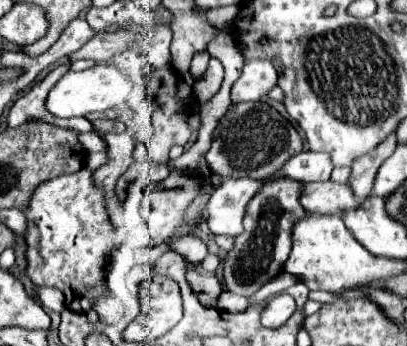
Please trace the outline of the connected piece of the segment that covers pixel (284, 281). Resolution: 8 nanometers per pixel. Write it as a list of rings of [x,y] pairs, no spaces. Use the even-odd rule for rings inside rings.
[[[286,272],[280,273],[276,278],[270,280],[262,286],[262,288],[256,292],[253,296],[249,298],[249,304],[254,305],[258,302],[266,301],[271,298],[273,295],[276,295],[288,287],[298,283],[300,280]]]

